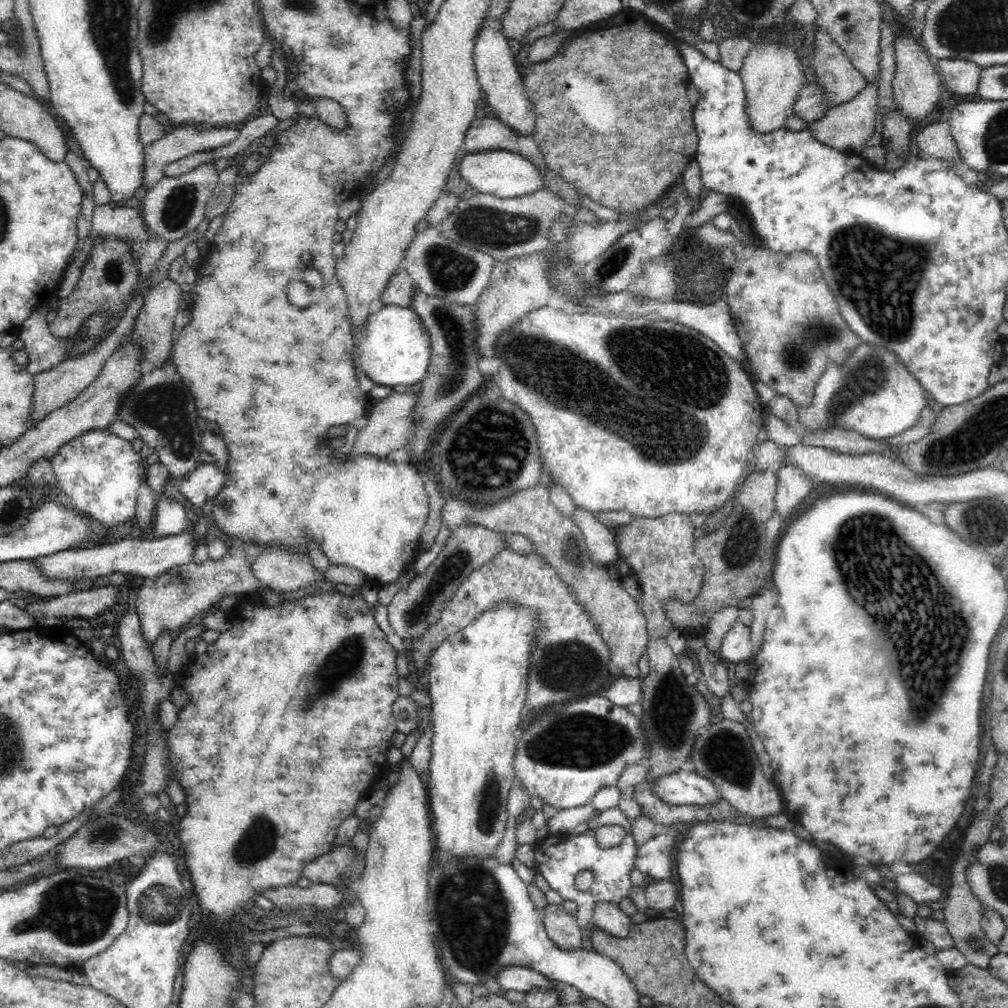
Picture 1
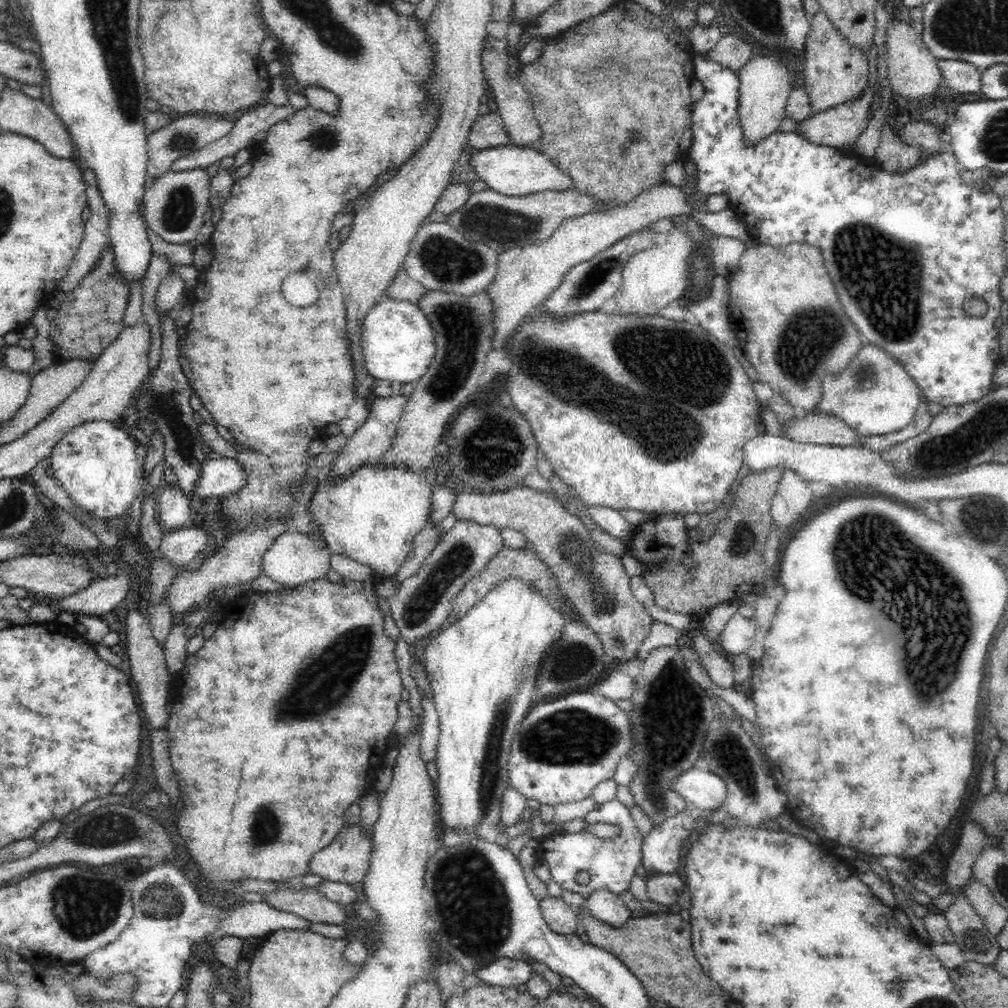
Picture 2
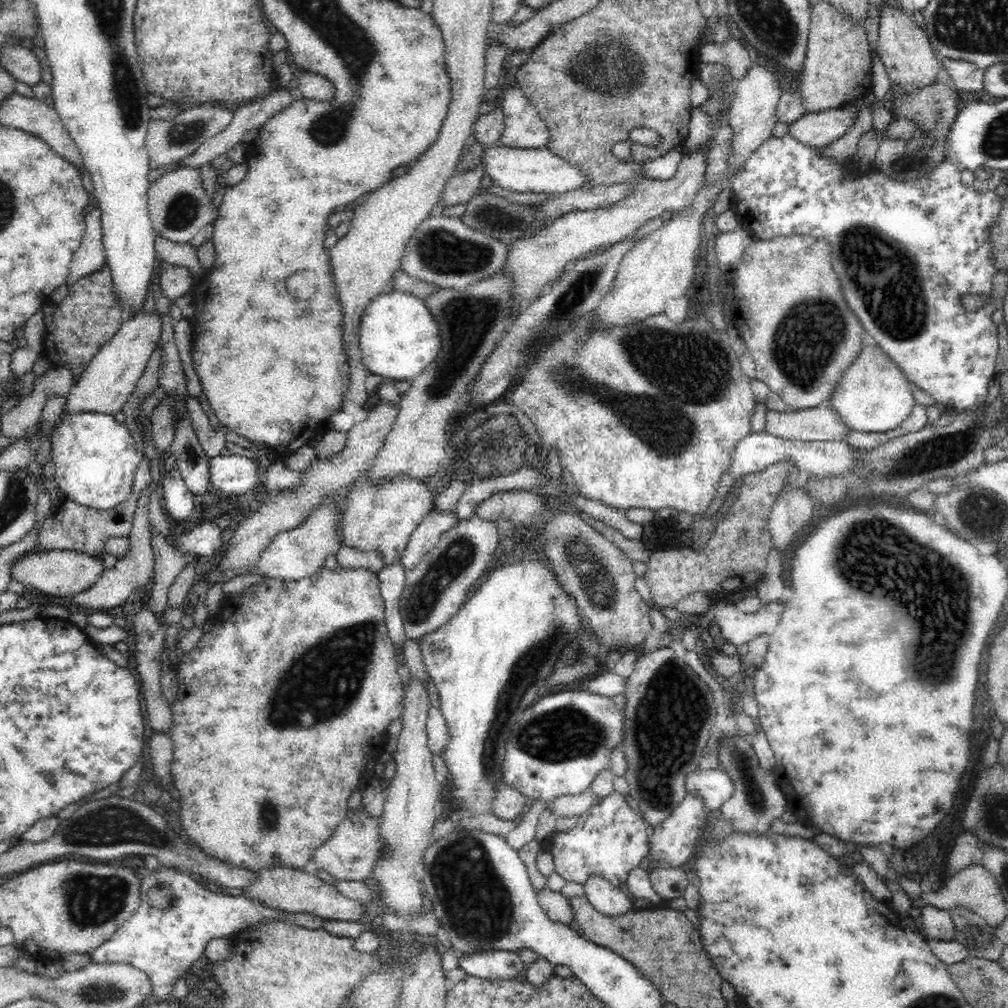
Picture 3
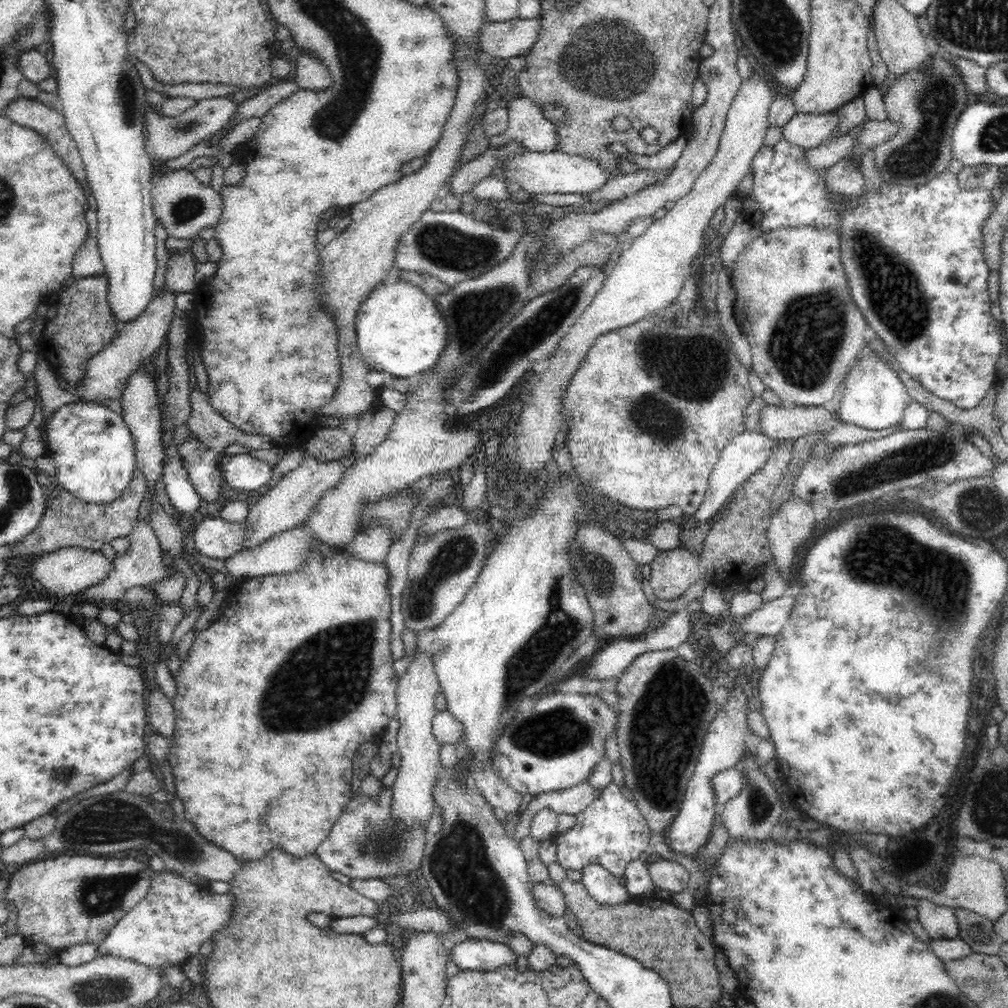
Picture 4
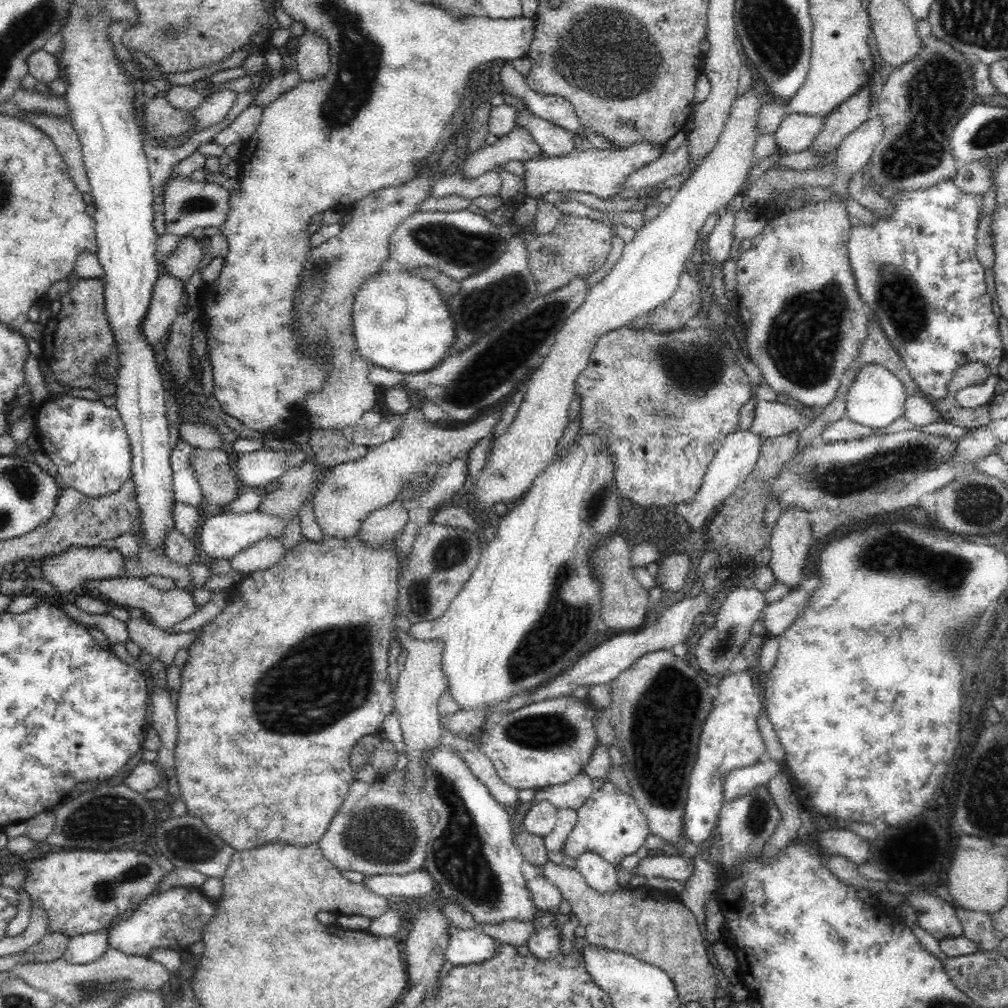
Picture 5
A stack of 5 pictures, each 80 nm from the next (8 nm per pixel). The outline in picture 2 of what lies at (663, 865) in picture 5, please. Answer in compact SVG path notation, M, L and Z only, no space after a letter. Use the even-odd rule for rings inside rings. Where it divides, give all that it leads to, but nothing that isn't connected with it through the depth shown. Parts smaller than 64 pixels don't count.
M652 874L646 878L646 899L670 907L684 892L684 882L676 875Z

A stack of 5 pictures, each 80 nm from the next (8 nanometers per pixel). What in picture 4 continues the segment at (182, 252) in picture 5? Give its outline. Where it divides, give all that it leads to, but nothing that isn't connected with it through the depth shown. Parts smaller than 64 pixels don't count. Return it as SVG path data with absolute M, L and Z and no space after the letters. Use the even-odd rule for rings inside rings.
M188 249L181 255L170 257L164 274L164 288L170 293L192 292L198 288L195 278L194 257Z

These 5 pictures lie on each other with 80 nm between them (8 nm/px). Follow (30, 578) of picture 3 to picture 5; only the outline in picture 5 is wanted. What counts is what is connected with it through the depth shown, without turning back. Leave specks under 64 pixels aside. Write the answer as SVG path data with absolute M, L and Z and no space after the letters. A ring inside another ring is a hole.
M71 547L65 552L44 558L41 565L42 576L46 583L55 588L56 598L70 599L70 594L73 596L84 592L86 584L94 580L116 579L117 575L124 573L124 560L126 558L120 555L117 549Z

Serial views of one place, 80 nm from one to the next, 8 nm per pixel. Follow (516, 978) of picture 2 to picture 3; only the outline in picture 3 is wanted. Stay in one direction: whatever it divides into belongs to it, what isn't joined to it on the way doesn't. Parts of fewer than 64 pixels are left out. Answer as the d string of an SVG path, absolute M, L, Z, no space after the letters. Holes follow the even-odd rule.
M504 950L461 955L459 964L469 976L481 980L522 980L526 974L520 956Z

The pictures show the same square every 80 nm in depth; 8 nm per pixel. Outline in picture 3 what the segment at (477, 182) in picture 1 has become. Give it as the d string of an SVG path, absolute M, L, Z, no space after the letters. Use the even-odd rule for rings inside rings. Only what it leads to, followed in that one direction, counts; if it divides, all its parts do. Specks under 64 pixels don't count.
M498 144L486 146L480 166L484 169L484 175L491 178L494 185L518 194L564 193L580 189L586 184L584 175L578 171L578 168L569 166L564 159L551 154L546 148L510 148Z

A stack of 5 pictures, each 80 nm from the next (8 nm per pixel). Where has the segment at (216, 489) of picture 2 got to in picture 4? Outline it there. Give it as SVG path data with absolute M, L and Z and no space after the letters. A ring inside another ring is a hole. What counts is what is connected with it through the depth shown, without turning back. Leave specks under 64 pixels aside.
M248 453L222 454L218 460L218 471L220 479L228 484L228 487L240 492L251 492L262 488L269 481L272 467Z

